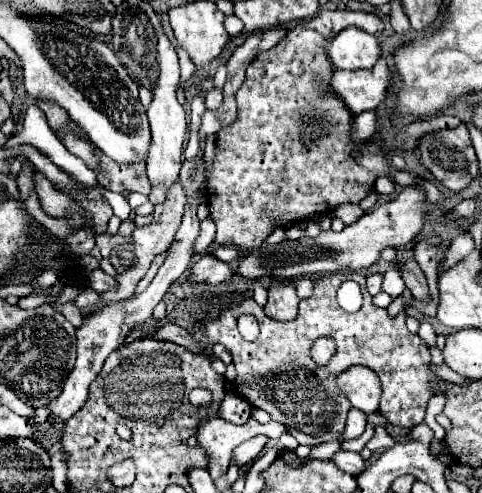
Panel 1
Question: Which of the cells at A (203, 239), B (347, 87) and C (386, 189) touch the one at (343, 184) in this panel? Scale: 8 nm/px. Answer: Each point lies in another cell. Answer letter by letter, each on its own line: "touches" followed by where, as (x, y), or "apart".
A: touches (214, 226)
B: touches (339, 95)
C: touches (380, 176)

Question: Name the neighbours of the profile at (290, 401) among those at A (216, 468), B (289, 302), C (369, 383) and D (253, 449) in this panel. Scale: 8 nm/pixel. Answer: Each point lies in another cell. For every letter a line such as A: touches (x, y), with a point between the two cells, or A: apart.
A: touches (280, 423)
B: touches (279, 320)
C: touches (343, 371)
D: apart

